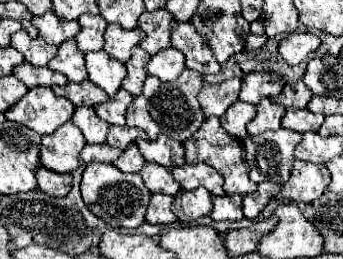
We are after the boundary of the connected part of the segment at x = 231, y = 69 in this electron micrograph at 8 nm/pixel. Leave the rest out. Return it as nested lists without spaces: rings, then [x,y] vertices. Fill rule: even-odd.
[[[283,36],[269,38],[267,44],[259,50],[243,50],[233,54],[223,66],[221,72],[215,76],[203,76],[205,84],[219,84],[229,78],[245,78],[251,72],[271,72],[277,74],[285,84],[295,84],[303,78],[305,64],[291,66],[283,60],[277,46],[283,40]]]

